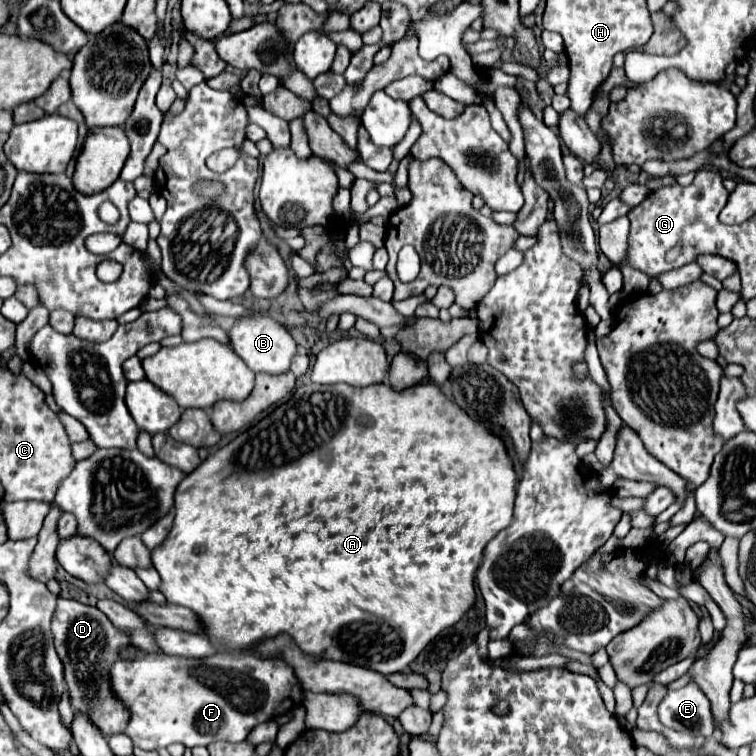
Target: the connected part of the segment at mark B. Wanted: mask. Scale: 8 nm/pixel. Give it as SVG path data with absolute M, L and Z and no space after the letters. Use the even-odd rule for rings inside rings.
M252 315L246 319L238 319L230 329L230 343L232 349L254 373L268 373L268 375L286 373L290 371L290 363L296 355L296 341L288 333L288 329L268 315Z

